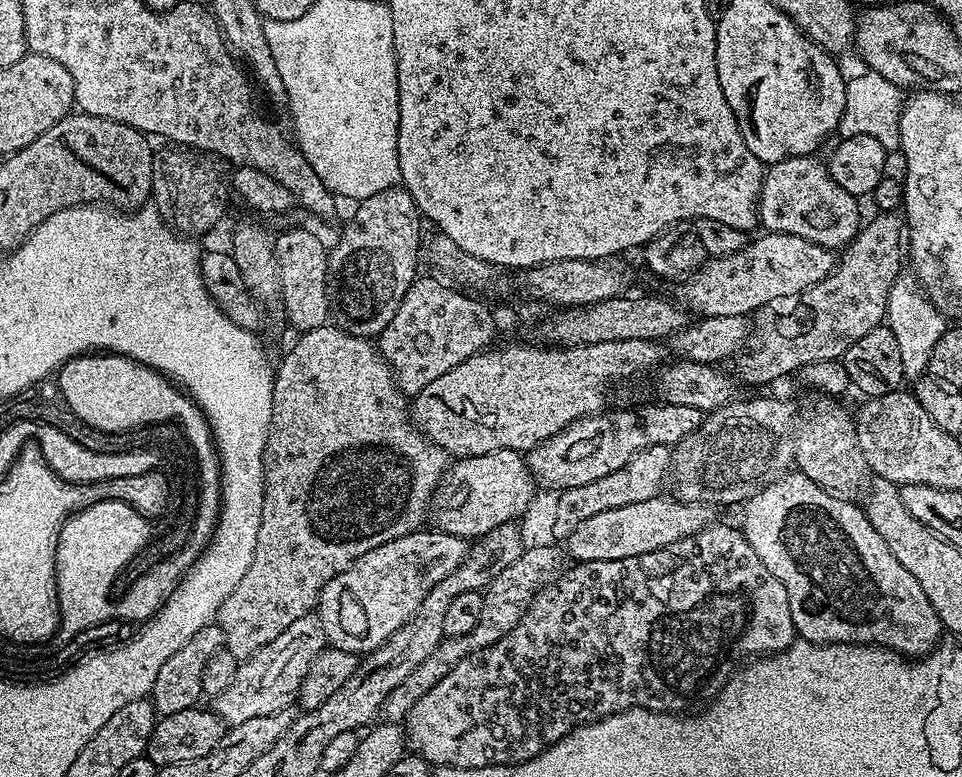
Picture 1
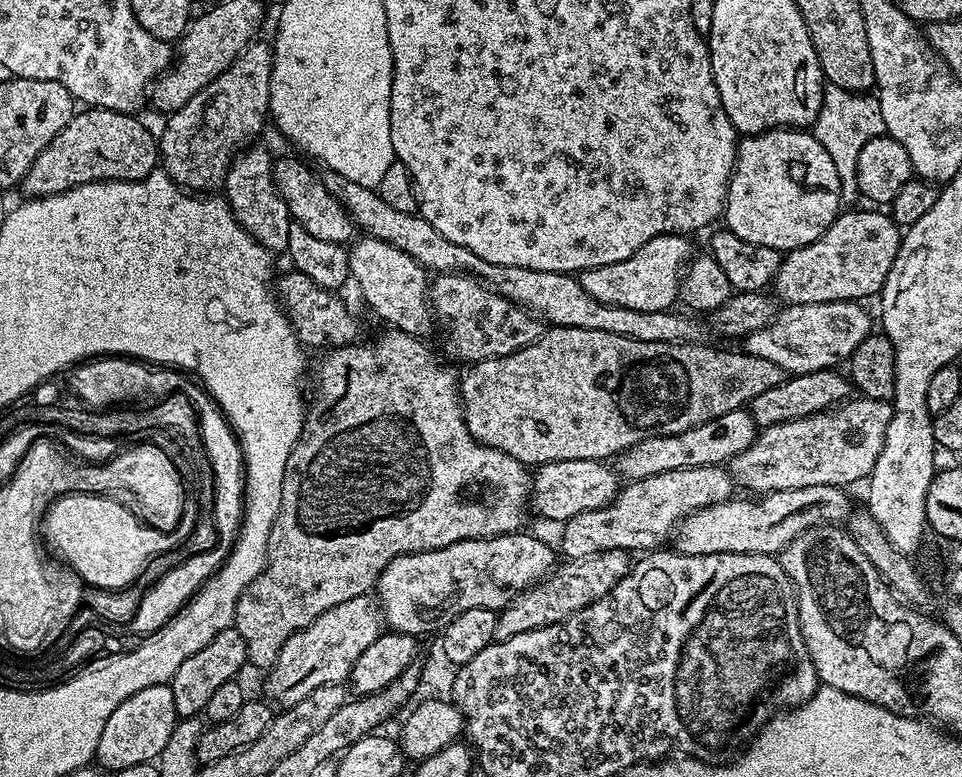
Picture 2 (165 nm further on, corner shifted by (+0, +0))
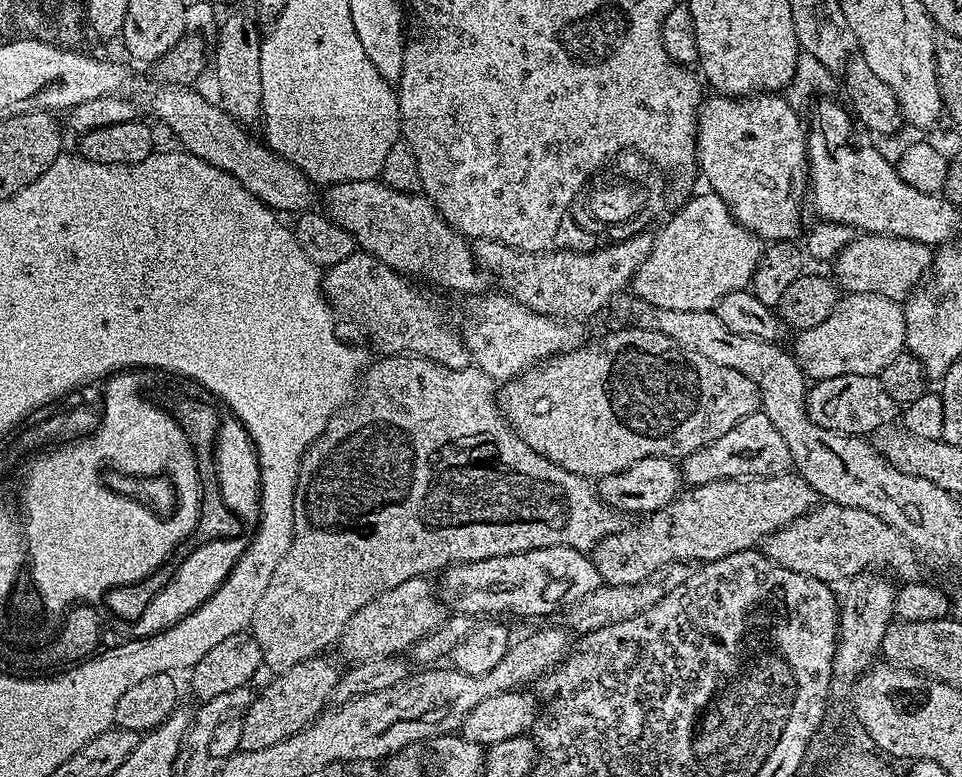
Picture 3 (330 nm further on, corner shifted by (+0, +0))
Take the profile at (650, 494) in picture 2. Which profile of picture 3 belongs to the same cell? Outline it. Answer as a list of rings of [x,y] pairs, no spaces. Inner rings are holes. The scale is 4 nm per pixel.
[[[786,471],[782,473],[781,476],[770,476],[767,478],[719,480],[718,482],[710,482],[709,484],[697,484],[689,487],[687,490],[681,491],[680,495],[667,504],[662,510],[647,513],[647,515],[641,519],[644,520],[641,524],[636,524],[633,528],[624,526],[621,527],[620,531],[610,534],[606,539],[604,539],[604,541],[596,545],[590,557],[593,563],[596,564],[598,574],[605,585],[613,584],[614,586],[634,586],[635,584],[644,583],[645,580],[653,579],[653,577],[657,575],[656,571],[658,571],[663,564],[676,564],[679,560],[700,560],[696,562],[721,560],[730,554],[738,554],[739,552],[747,552],[755,549],[757,546],[763,545],[769,536],[773,536],[775,532],[781,532],[784,528],[787,528],[789,524],[794,523],[794,521],[799,520],[800,517],[812,511],[813,508],[817,507],[817,504],[818,497],[813,488],[810,487],[799,474],[793,474],[791,471]]]

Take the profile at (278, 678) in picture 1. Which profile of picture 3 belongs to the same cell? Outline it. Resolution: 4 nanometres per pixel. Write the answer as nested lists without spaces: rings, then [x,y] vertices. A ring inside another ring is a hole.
[[[427,577],[407,579],[393,590],[383,591],[350,618],[338,648],[351,663],[360,663],[374,658],[399,655],[432,632],[446,619],[446,608],[435,587]]]

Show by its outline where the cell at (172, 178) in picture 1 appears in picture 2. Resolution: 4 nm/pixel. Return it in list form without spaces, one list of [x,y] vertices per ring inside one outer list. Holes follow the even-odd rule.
[[[263,38],[253,40],[245,46],[231,66],[222,70],[218,78],[214,78],[214,82],[198,90],[198,94],[194,94],[194,98],[190,98],[186,106],[182,106],[165,119],[168,121],[164,124],[164,133],[159,133],[158,136],[158,160],[163,171],[181,188],[196,194],[208,194],[219,189],[226,178],[228,167],[232,164],[234,153],[241,146],[255,141],[252,139],[259,134],[264,120],[266,124],[270,116],[268,99],[272,77],[272,50],[273,45],[267,44]]]

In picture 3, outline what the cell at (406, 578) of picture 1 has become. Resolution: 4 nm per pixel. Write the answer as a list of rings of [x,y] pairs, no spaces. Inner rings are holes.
[[[566,546],[506,554],[469,564],[453,564],[443,569],[440,578],[438,595],[443,603],[453,613],[473,618],[479,617],[479,612],[509,612],[512,616],[530,618],[544,616],[556,611],[558,604],[571,592],[575,597],[583,598],[602,584],[591,557]]]

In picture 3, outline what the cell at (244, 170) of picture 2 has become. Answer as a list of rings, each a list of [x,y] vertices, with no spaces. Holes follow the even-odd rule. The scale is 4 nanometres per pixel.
[[[244,12],[230,13],[221,22],[220,33],[216,36],[216,88],[220,91],[218,103],[225,112],[229,112],[237,122],[245,126],[252,126],[255,120],[257,123],[261,119],[262,102],[262,32],[256,29],[257,21],[249,16]]]

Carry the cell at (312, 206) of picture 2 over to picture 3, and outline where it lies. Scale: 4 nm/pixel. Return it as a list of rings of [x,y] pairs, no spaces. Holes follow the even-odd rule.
[[[379,179],[342,182],[331,185],[325,192],[328,193],[322,196],[323,211],[354,237],[359,251],[386,262],[386,266],[396,272],[411,277],[425,276],[438,287],[452,292],[484,294],[489,291],[489,277],[476,263],[471,243],[444,221],[427,196],[399,192]]]

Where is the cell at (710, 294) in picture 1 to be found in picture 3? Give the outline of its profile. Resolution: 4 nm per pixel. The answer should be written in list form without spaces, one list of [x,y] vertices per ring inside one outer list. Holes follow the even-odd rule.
[[[860,234],[849,239],[845,248],[835,257],[834,279],[837,285],[848,294],[865,292],[904,302],[921,287],[922,281],[931,273],[933,259],[933,249],[922,242],[897,236]]]

